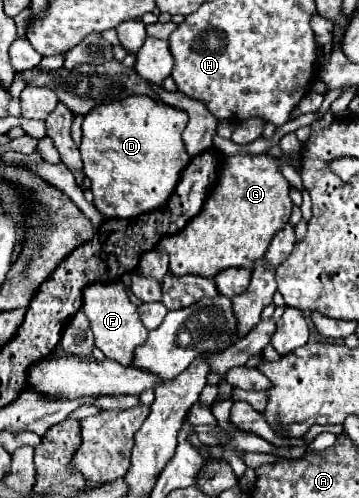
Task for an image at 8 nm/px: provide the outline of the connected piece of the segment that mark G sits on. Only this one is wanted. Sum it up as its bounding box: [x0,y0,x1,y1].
[156,153,292,279]

